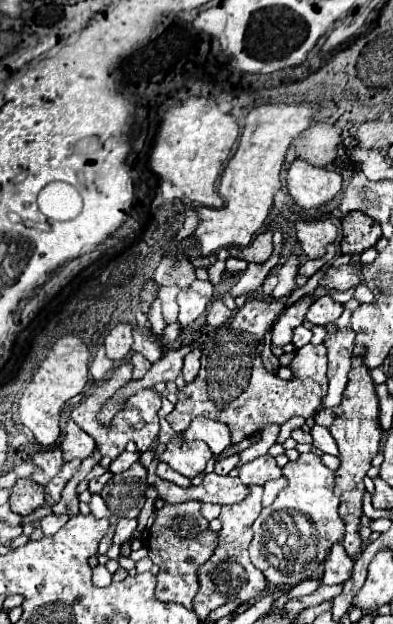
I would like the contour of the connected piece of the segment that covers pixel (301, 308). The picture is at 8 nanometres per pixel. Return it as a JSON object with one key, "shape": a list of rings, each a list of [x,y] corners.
{"shape":[[[306,295],[306,297],[302,297],[300,301],[296,301],[292,307],[288,307],[288,309],[280,315],[280,319],[276,321],[274,331],[272,331],[272,333],[274,333],[274,335],[272,335],[272,345],[274,345],[274,347],[284,347],[286,343],[292,341],[292,333],[294,333],[294,329],[296,329],[298,325],[302,325],[304,315],[306,315],[310,303],[312,303],[312,295]]]}

